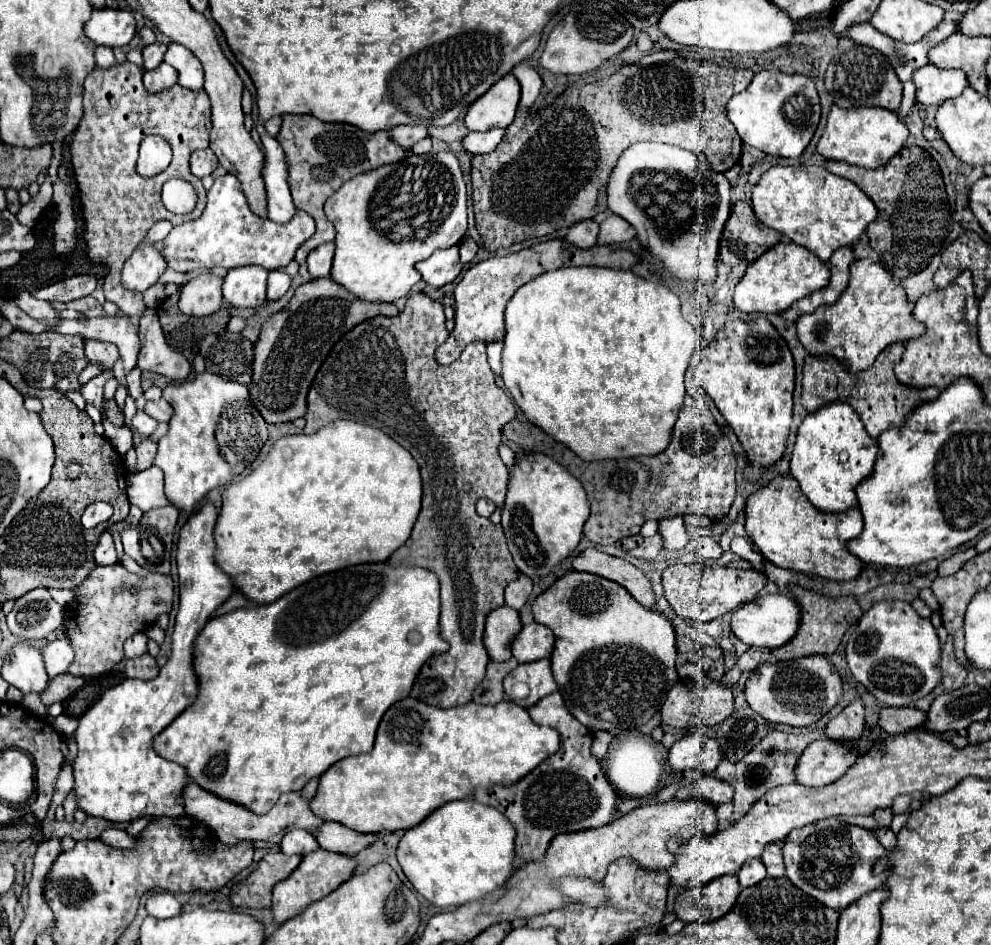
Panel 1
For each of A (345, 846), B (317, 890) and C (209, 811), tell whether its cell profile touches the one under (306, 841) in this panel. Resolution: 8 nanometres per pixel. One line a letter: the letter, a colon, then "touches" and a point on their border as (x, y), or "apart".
A: touches (316, 838)
B: touches (311, 851)
C: touches (292, 829)

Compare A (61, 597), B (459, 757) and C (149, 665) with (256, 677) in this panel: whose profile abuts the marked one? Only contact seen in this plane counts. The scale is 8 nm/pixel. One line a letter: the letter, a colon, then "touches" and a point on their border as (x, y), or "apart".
A: apart
B: touches (374, 738)
C: apart

